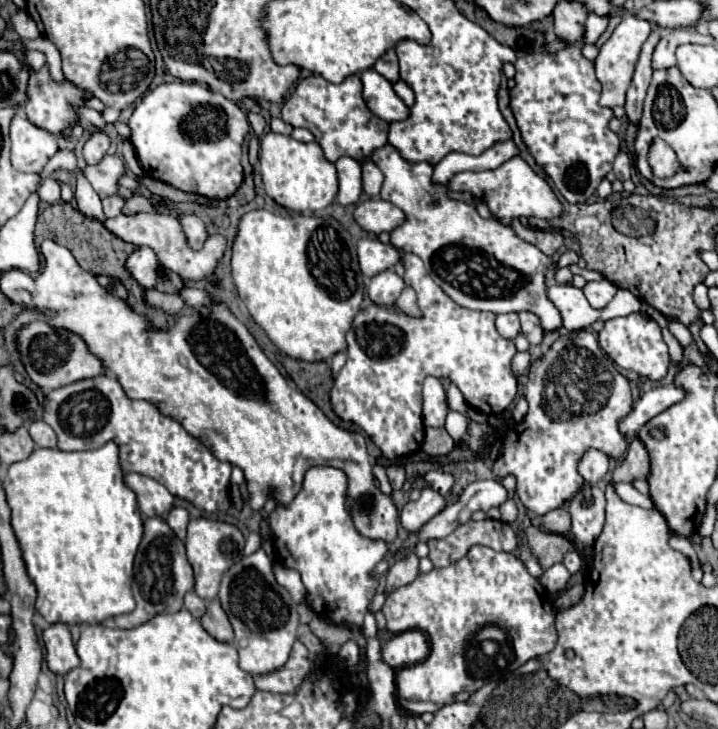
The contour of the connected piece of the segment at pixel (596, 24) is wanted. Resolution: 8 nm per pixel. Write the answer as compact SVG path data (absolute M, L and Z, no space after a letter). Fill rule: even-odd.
M588 15L586 35L582 37L582 45L584 43L596 43L596 39L606 31L606 27L608 27L608 19L598 19L598 15Z

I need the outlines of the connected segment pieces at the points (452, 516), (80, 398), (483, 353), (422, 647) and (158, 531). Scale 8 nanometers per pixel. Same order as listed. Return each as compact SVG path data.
M496 479L474 481L460 493L460 497L452 505L448 505L434 519L430 519L418 533L412 533L406 539L404 549L406 551L414 549L418 541L442 539L450 535L458 525L470 521L474 511L480 511L480 509L488 511L490 507L500 507L506 499L508 499L508 491L500 481Z
M98 375L92 379L74 381L60 389L46 393L44 397L44 421L56 431L58 435L58 449L62 451L84 451L84 449L98 449L106 441L114 441L120 447L120 463L126 473L140 473L146 477L156 479L162 483L174 497L190 501L196 509L206 513L226 513L230 509L230 473L232 465L220 461L210 447L206 447L200 439L192 437L176 419L164 415L154 403L150 401L136 401L126 397L120 383L110 375Z
M404 253L402 263L406 269L404 283L416 291L422 315L412 317L396 307L378 307L378 305L370 305L366 311L360 311L354 317L352 327L346 335L348 361L338 373L338 377L334 377L334 385L330 389L332 411L340 419L362 427L386 459L404 457L420 449L420 443L425 437L422 383L428 375L448 377L462 391L466 403L484 415L498 415L506 411L512 405L518 389L518 377L512 371L512 357L516 355L516 345L512 339L504 339L496 331L494 313L470 311L454 303L424 271L424 263L420 257Z
M404 631L382 647L382 661L392 669L402 669L420 663L428 653L430 643L422 631Z
M162 517L144 519L144 537L134 561L134 599L136 609L128 615L114 617L116 627L132 629L142 625L160 613L176 613L182 609L184 595L194 587L192 567L186 559L186 549L180 539L176 539L174 531L170 531L168 523Z

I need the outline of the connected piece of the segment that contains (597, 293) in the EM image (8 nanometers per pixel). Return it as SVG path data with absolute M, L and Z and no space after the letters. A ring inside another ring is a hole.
M602 279L602 281L590 281L590 283L586 283L584 293L586 293L590 305L594 309L600 309L600 307L604 307L614 297L616 289L618 287L614 283L610 283L608 279Z

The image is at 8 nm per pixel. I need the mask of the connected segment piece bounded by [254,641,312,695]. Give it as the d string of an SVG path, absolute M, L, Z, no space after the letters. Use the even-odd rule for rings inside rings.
M296 641L290 653L288 663L268 675L256 677L256 687L262 691L272 691L272 693L288 693L294 695L298 691L298 687L302 685L302 679L306 679L306 675L310 675L312 671L312 661L310 655L304 647L302 641Z

